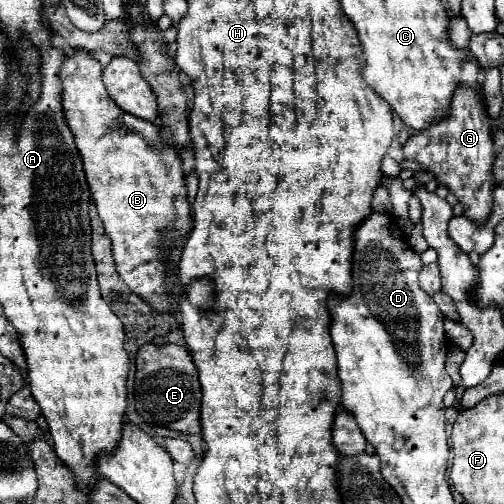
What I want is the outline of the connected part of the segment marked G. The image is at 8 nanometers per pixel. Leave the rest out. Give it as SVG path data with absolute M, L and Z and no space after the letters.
M458 88L452 100L450 116L432 124L422 132L414 132L404 144L404 156L426 166L452 194L464 204L464 216L484 222L492 210L492 164L494 144L490 136L490 120L486 106L472 88Z

